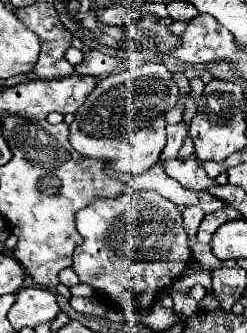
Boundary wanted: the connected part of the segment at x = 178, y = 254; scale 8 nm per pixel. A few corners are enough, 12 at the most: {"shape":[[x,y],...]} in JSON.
{"shape":[[152,191],[76,213],[72,269],[114,307],[152,307],[192,255]]}

